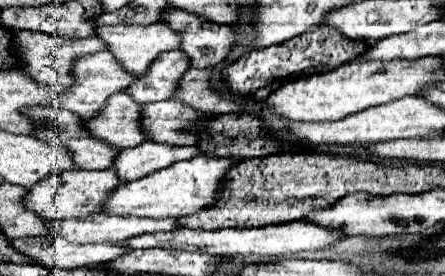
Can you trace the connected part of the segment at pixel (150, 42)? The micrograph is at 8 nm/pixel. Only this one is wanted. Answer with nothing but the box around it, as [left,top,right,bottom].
[95,21,179,75]

